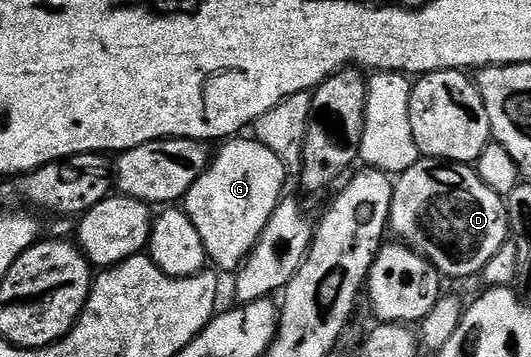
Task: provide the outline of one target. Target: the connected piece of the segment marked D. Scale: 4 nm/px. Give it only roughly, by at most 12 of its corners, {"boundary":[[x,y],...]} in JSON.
{"boundary":[[421,158],[388,227],[444,278],[510,240],[505,197],[473,165]]}

